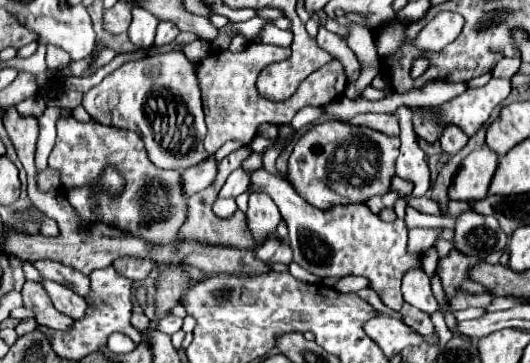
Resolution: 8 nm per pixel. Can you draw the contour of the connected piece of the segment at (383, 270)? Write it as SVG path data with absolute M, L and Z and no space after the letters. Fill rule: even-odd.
M258 169L254 173L254 187L250 187L250 191L264 191L274 199L282 219L288 225L288 243L294 251L294 261L300 267L320 279L362 275L370 281L368 287L378 293L380 301L386 307L390 307L392 311L402 309L400 281L406 271L422 267L420 257L410 253L406 247L408 227L404 221L384 223L368 209L368 205L334 207L330 211L316 209L306 203L306 199L302 199L294 189L290 189L290 183L286 179L264 169Z

